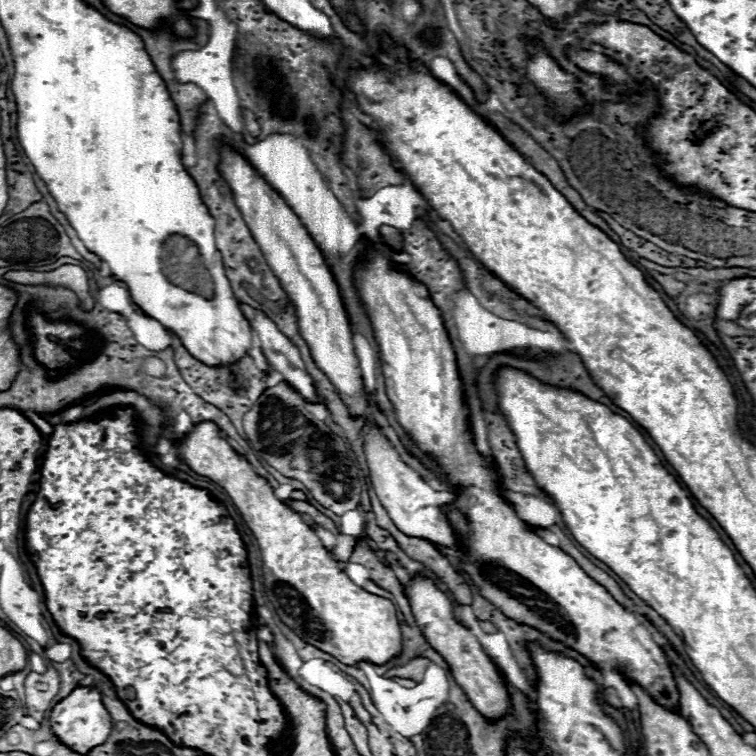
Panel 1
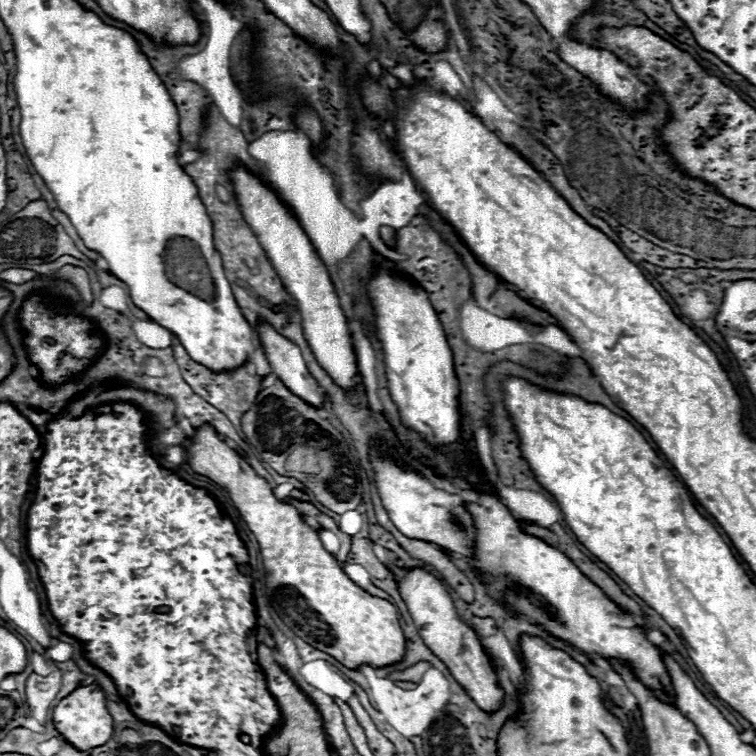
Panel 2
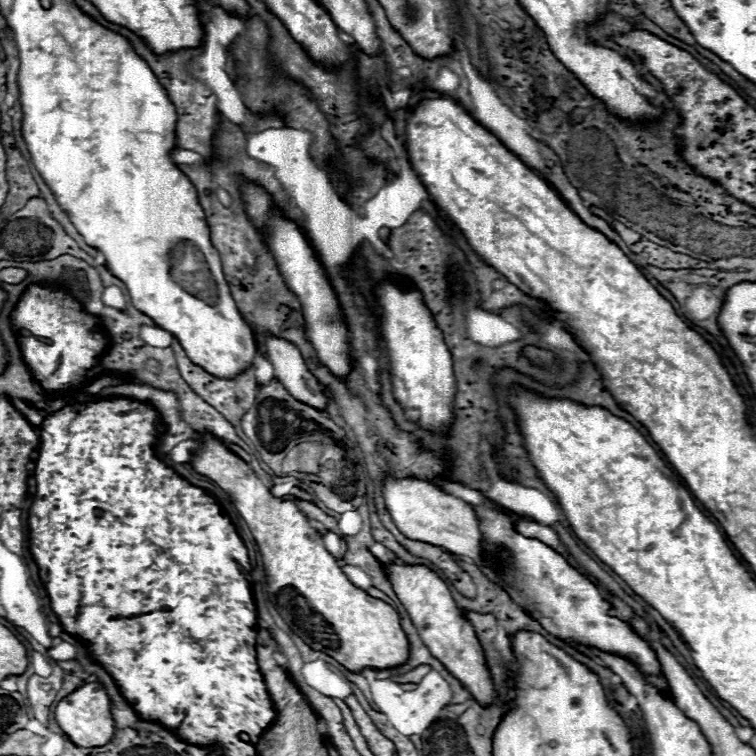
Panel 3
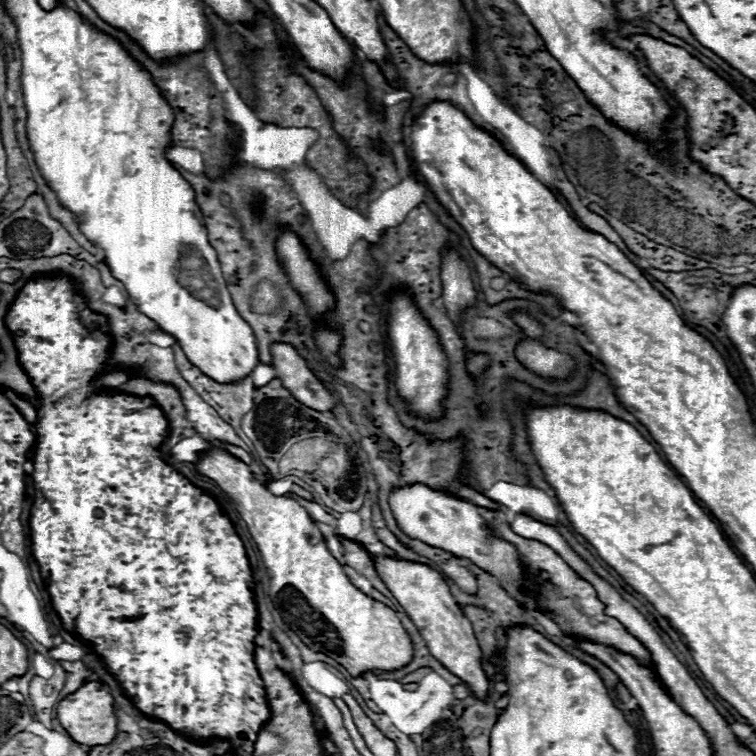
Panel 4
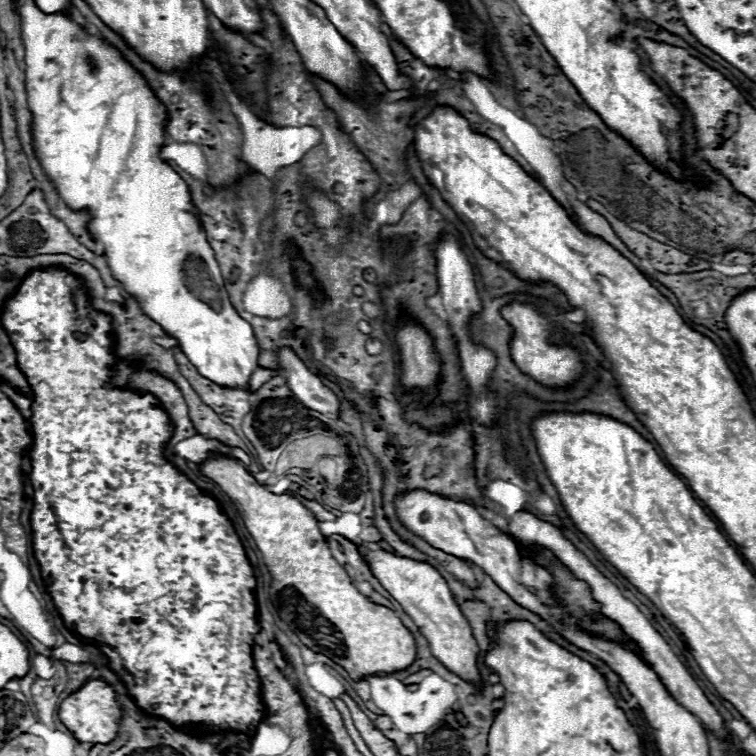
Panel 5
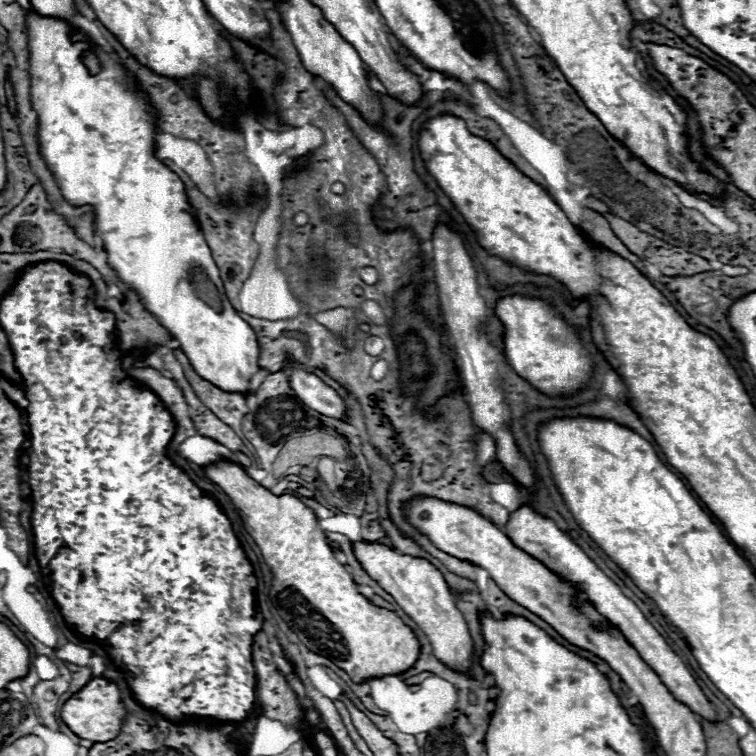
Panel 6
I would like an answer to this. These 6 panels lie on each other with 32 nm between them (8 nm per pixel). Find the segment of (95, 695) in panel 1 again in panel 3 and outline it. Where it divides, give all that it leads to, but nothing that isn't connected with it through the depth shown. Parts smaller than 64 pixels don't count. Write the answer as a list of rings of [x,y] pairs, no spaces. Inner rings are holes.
[[[90,682],[68,694],[64,700],[58,702],[54,710],[54,718],[64,730],[64,734],[76,744],[84,748],[94,748],[94,746],[104,746],[112,740],[116,732],[116,722],[110,712],[110,696],[106,694],[106,688],[98,682]]]

